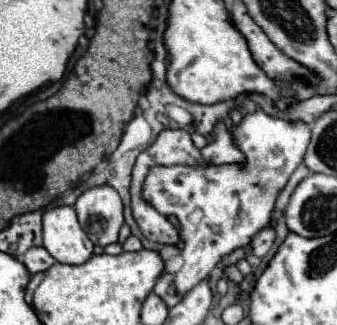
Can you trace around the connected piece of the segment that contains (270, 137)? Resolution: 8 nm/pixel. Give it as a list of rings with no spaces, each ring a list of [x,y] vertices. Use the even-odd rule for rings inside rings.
[[[256,107],[254,113],[246,113],[238,125],[234,125],[236,147],[244,153],[244,163],[228,163],[228,165],[206,165],[206,167],[154,167],[144,183],[144,199],[152,203],[152,207],[162,215],[172,215],[180,223],[180,239],[184,241],[182,257],[184,267],[174,275],[174,287],[180,295],[190,291],[200,279],[206,279],[208,273],[232,251],[248,247],[256,233],[270,227],[272,211],[276,205],[276,197],[286,187],[294,169],[304,161],[304,153],[310,145],[310,127],[304,121],[286,121],[264,113]]]

